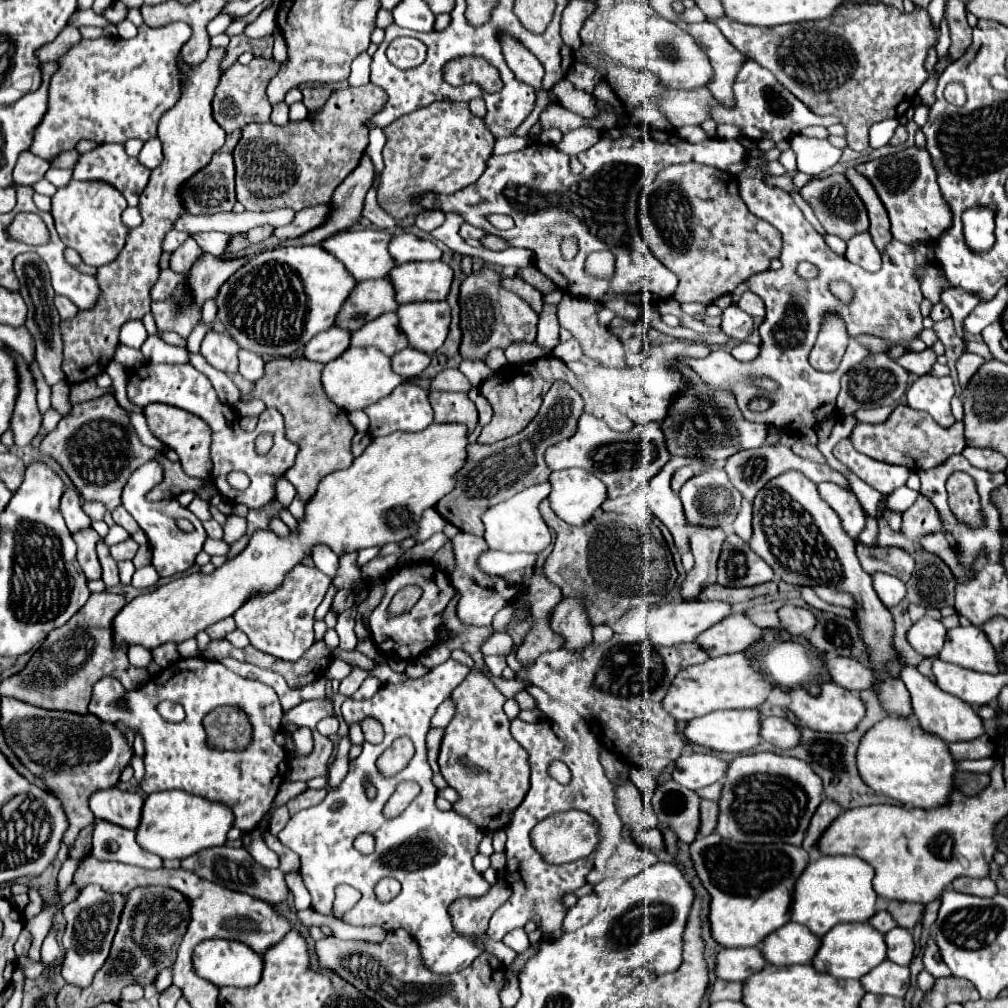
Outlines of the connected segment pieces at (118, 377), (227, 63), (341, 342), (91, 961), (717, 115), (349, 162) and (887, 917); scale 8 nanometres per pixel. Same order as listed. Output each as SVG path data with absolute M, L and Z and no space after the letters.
M110 362L106 366L106 374L112 378L112 388L114 388L114 396L118 400L118 404L124 408L124 410L130 410L130 412L142 412L140 406L136 406L134 402L128 402L128 394L126 394L126 384L128 384L128 370L118 364L118 362Z
M243 33L232 37L226 47L226 57L221 62L222 74L238 60L240 54L249 50L250 40Z
M332 326L324 330L324 334L318 334L304 346L304 356L314 362L330 362L332 358L338 358L346 348L350 346L350 332L340 330L340 326Z
M92 884L92 886L86 886L80 892L80 896L62 910L62 916L68 922L64 938L62 938L64 950L66 950L62 978L68 984L80 986L80 988L90 986L94 974L106 962L110 946L112 946L112 938L114 938L118 922L120 922L120 914L124 910L124 898L126 898L126 894L108 894L108 892L100 890L100 886Z
M754 60L742 66L734 82L734 98L736 98L734 108L724 108L722 104L716 104L712 108L712 118L718 124L740 126L742 136L750 140L768 138L768 140L780 142L780 140L790 140L792 136L800 134L800 130L806 126L832 126L840 122L836 116L816 116L794 94L788 94L788 90L784 90L784 86Z
M366 84L360 88L344 88L336 90L326 106L316 114L314 120L306 118L302 122L288 122L286 126L274 126L274 124L248 124L242 130L242 138L234 150L234 162L236 162L236 200L246 210L276 210L276 208L292 208L294 212L324 204L332 198L332 192L336 186L358 166L362 152L368 146L368 118L376 114L376 110L384 108L384 102L388 102L388 96L380 86Z
M876 912L876 914L870 918L870 924L876 926L876 930L880 930L882 934L886 934L886 932L890 932L892 928L898 926L890 912Z

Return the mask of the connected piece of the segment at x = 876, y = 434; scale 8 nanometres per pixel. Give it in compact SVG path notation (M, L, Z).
M902 404L894 408L894 412L884 424L862 424L862 422L856 424L856 428L850 434L850 440L854 448L866 454L868 458L896 464L896 466L906 466L912 472L940 466L950 456L960 454L966 446L962 422L956 422L950 428L942 428L940 424L936 424L936 420L930 418L928 412L914 410Z

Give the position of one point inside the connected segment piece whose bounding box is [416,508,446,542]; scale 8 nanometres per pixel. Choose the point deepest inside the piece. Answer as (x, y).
(431, 522)

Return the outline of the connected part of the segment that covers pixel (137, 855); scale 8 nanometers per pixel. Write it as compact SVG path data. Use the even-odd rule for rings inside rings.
M96 820L92 833L92 848L85 859L94 856L98 860L114 860L124 864L134 864L140 868L162 868L162 858L144 852L136 842L136 832L116 826L112 822Z

